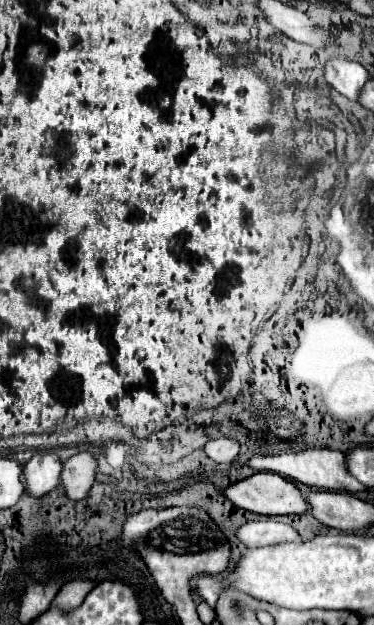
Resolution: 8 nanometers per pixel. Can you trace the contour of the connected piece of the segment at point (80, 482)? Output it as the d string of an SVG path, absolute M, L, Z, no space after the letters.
M79 452L71 456L67 462L63 462L61 488L65 496L73 502L81 500L95 484L95 470L97 470L97 462L89 452Z

